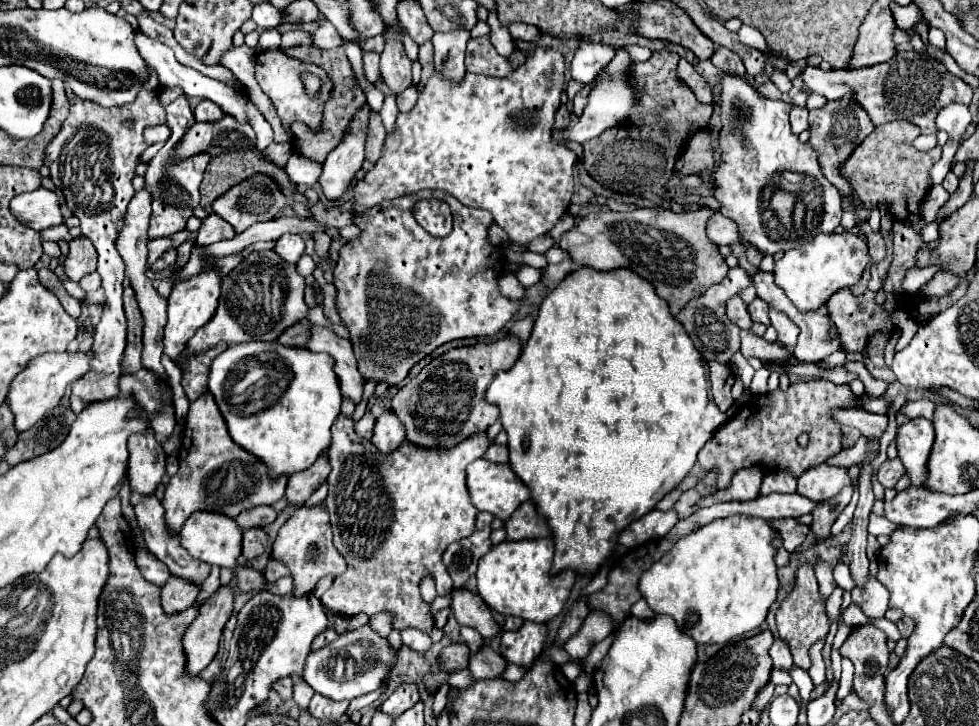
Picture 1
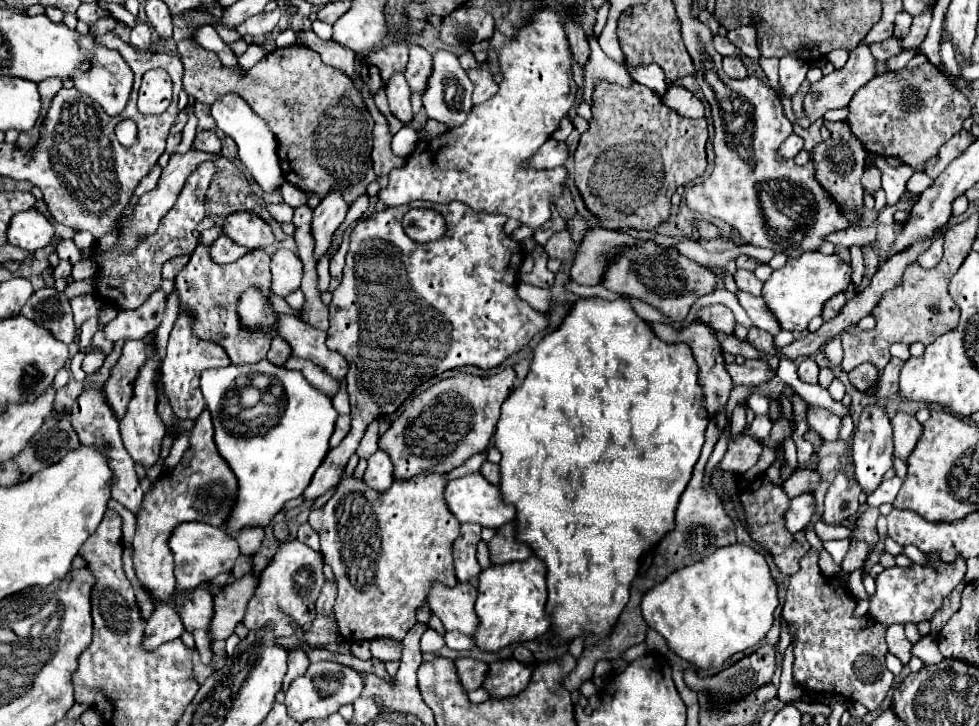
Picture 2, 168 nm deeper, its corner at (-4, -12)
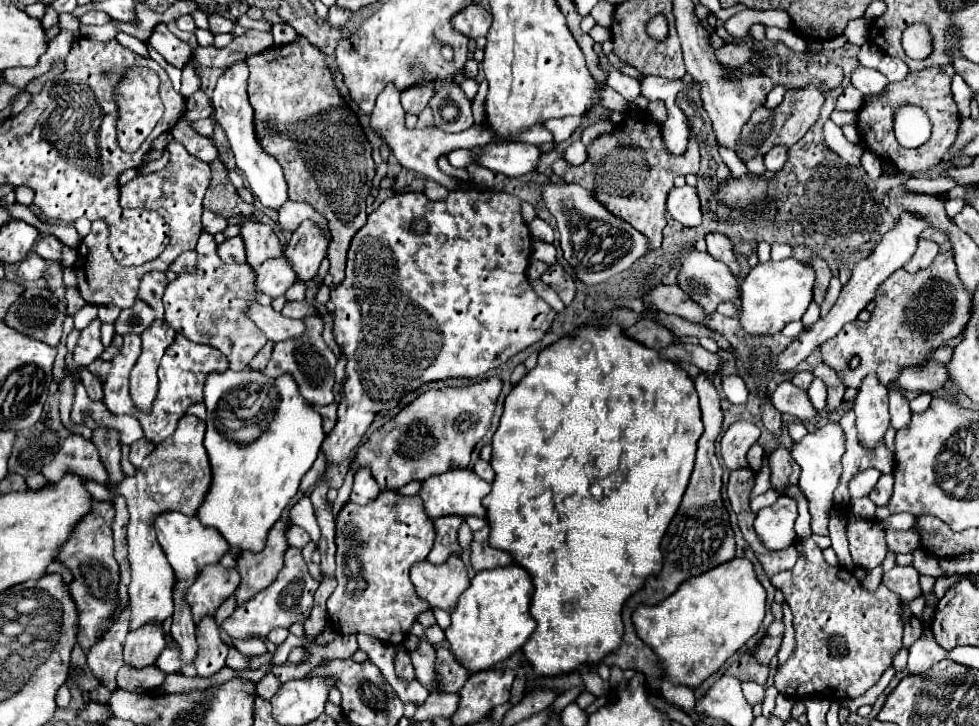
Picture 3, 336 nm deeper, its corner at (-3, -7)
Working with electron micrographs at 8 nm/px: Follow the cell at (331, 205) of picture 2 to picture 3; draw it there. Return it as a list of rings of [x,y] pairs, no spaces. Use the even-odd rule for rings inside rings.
[[[306,221],[292,233],[284,255],[290,261],[290,267],[294,267],[298,281],[306,283],[318,273],[320,261],[326,255],[326,239],[312,221]]]

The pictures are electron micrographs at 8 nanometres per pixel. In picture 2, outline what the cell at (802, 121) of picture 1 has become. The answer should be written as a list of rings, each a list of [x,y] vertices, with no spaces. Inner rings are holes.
[[[791,134],[781,146],[779,146],[779,152],[785,156],[785,158],[795,158],[795,154],[803,148],[803,138],[799,134]]]

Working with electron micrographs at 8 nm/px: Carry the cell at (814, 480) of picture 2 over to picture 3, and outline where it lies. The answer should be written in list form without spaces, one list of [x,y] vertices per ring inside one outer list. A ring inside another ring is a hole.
[[[770,488],[764,494],[756,496],[750,501],[750,507],[753,512],[757,513],[760,509],[773,505],[781,495]]]

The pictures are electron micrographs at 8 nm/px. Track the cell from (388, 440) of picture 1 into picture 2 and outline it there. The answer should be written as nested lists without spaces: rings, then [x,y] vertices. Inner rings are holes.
[[[377,450],[373,456],[369,456],[369,466],[365,470],[365,482],[379,490],[379,492],[385,492],[391,482],[393,482],[393,464],[391,464],[391,456],[387,456],[387,452],[383,450]]]

